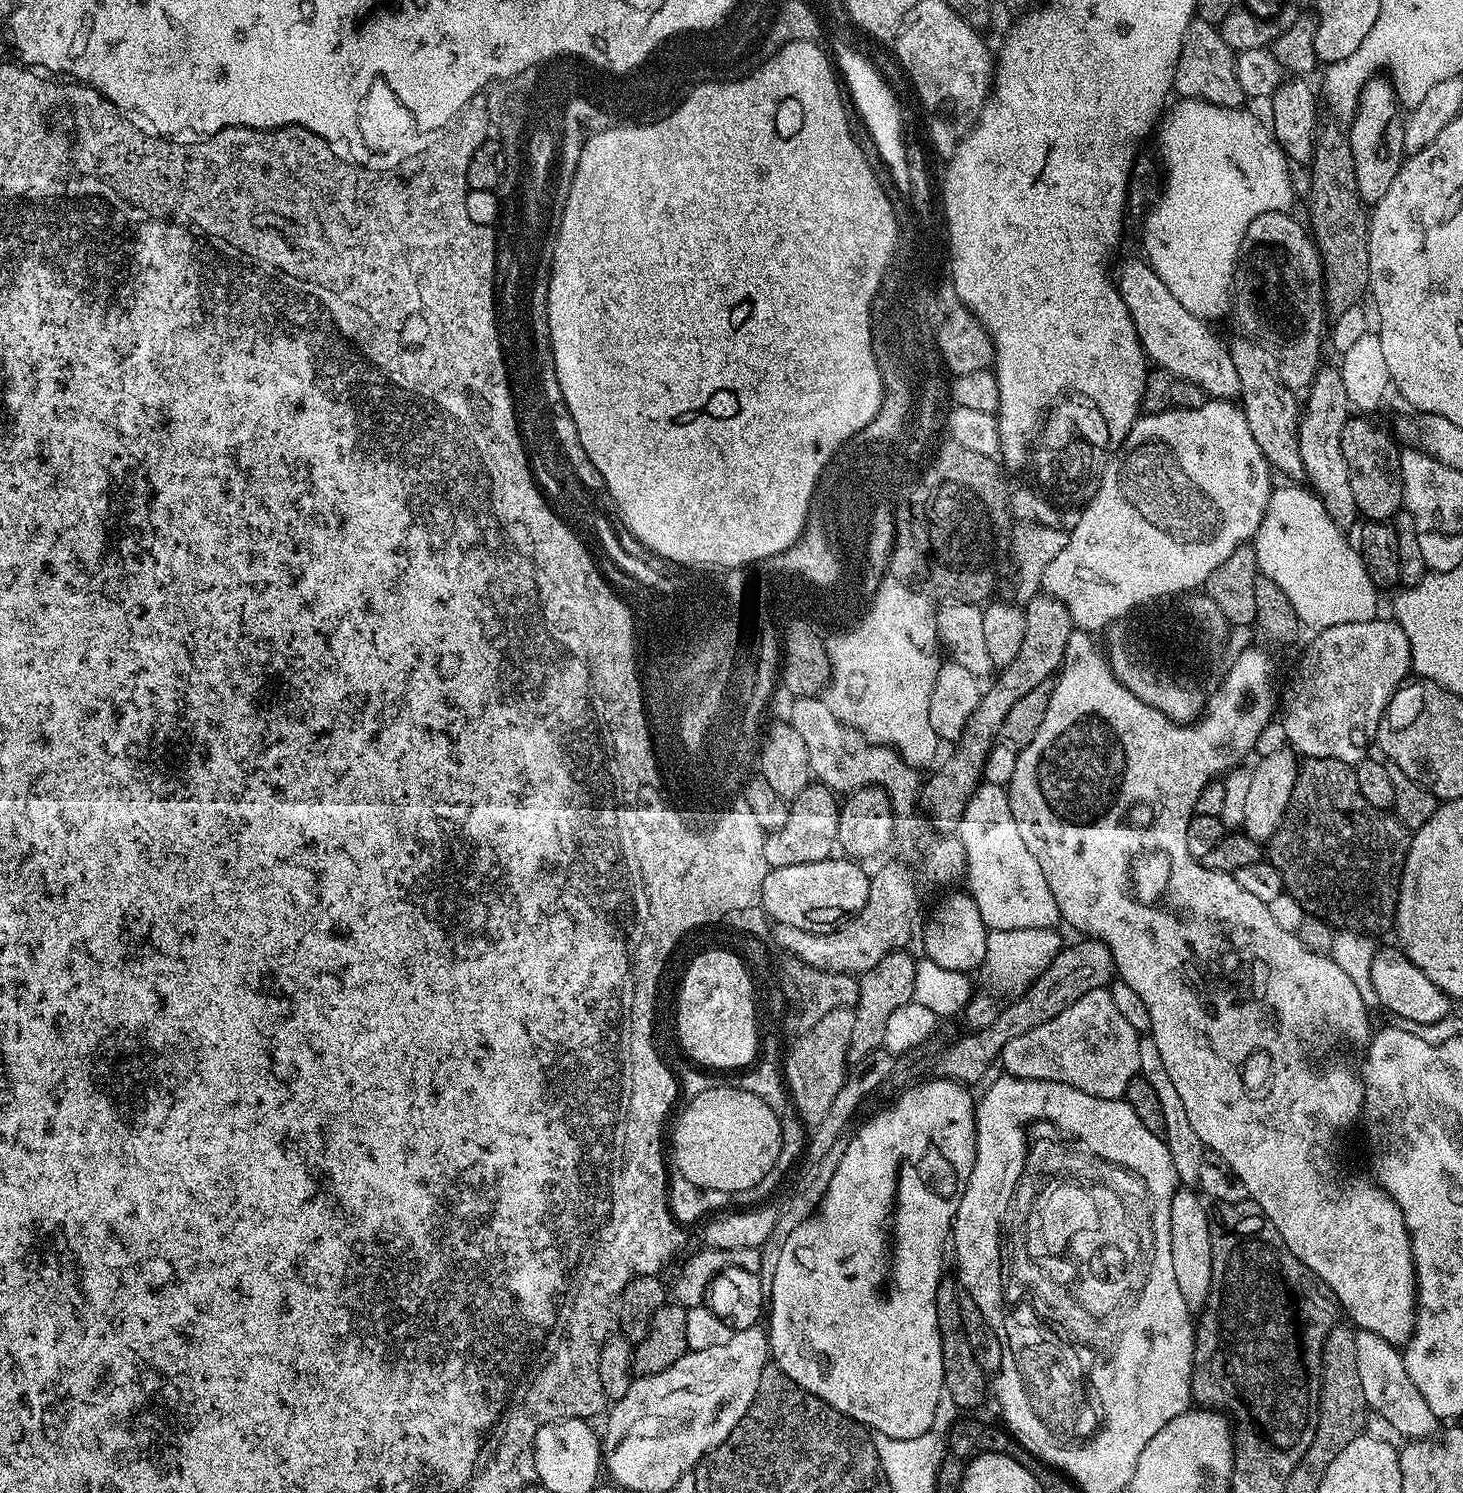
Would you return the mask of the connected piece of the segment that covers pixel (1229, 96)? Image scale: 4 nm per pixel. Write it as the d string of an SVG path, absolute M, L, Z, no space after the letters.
M1199 18L1193 19L1184 36L1172 87L1175 95L1185 100L1205 100L1227 108L1239 108L1245 103L1244 87L1236 71L1236 53L1224 41L1217 25Z

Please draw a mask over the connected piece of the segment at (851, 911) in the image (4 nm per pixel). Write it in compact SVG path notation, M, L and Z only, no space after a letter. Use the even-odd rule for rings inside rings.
M847 858L836 859L819 860L802 866L782 866L768 871L766 878L760 881L760 904L768 916L775 923L799 926L802 930L811 932L827 932L852 919L862 910L862 906L866 906L870 876L867 871L864 873L860 869L863 867L859 863Z

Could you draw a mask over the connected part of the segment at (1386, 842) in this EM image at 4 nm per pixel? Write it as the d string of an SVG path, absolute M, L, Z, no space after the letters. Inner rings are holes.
M1308 760L1305 765L1305 768L1303 765L1302 771L1296 777L1294 794L1290 798L1288 808L1284 811L1282 822L1271 840L1267 841L1266 859L1268 863L1276 867L1278 874L1282 874L1284 887L1291 895L1295 896L1296 899L1301 902L1307 902L1309 905L1311 905L1310 903L1317 904L1318 907L1325 908L1325 910L1320 910L1326 913L1329 921L1337 922L1336 920L1341 920L1341 922L1344 923L1341 925L1350 932L1377 934L1376 932L1384 932L1387 928L1389 931L1396 922L1396 907L1398 906L1398 894L1400 893L1400 879L1404 873L1404 863L1406 862L1408 842L1410 839L1409 829L1405 828L1404 825L1396 819L1395 815L1370 806L1370 802L1366 802L1366 798L1362 798L1362 790L1358 786L1358 778L1356 777L1356 770L1353 765L1343 764L1340 760Z

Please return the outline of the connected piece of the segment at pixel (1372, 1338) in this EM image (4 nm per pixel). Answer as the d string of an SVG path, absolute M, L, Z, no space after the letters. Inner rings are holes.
M1360 1330L1356 1332L1354 1351L1358 1353L1358 1378L1362 1381L1362 1394L1364 1395L1364 1401L1368 1403L1369 1409L1375 1415L1386 1418L1386 1422L1390 1422L1390 1426L1394 1426L1394 1430L1398 1430L1401 1437L1431 1437L1433 1435L1431 1432L1435 1430L1436 1424L1438 1424L1438 1417L1432 1413L1430 1406L1426 1406L1426 1398L1422 1398L1422 1394L1418 1394L1414 1382L1410 1382L1410 1374L1406 1374L1401 1349L1395 1344L1386 1342L1378 1334Z

